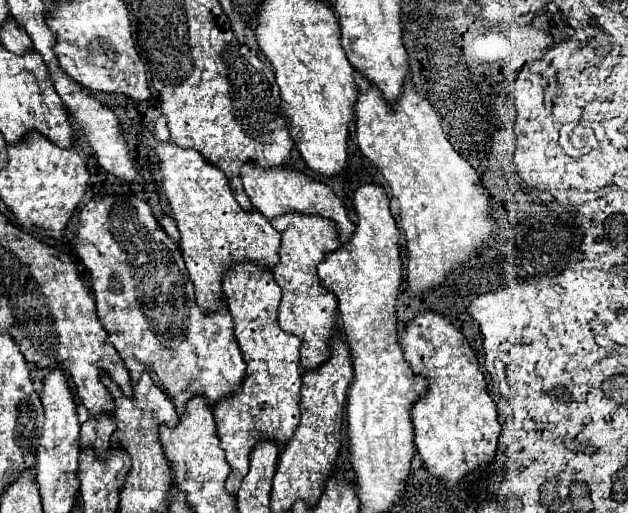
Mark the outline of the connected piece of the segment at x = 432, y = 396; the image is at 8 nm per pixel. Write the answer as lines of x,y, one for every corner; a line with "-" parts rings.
418,314
400,334
400,346
414,374
426,376
430,388
412,408
416,450
434,478
456,490
458,484
480,466
492,462
500,436
496,404
486,392
484,374
468,340
440,314

